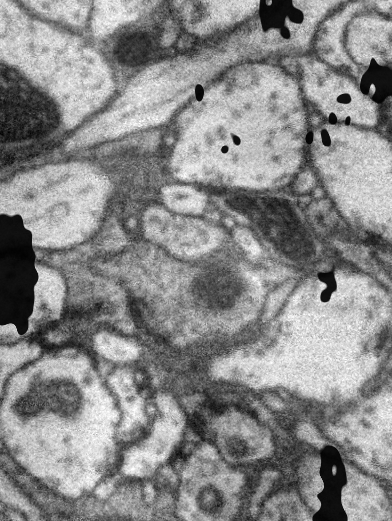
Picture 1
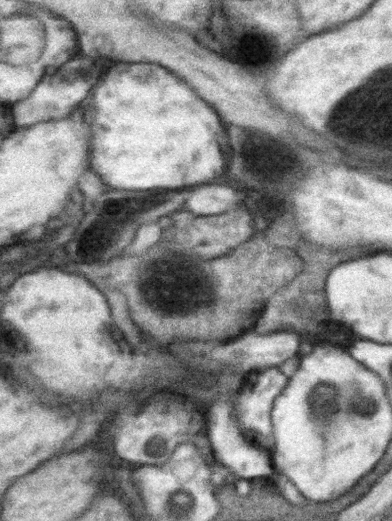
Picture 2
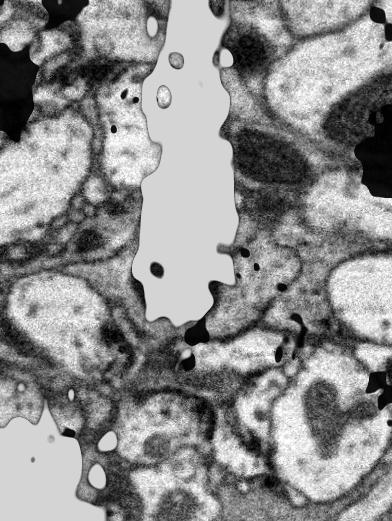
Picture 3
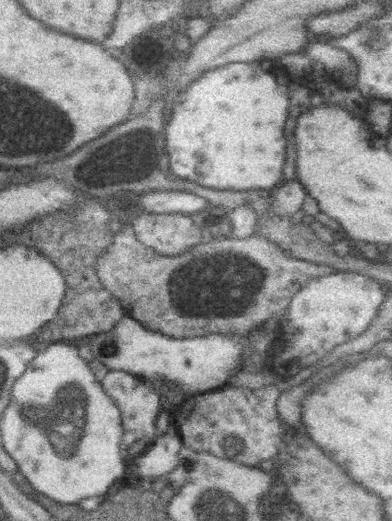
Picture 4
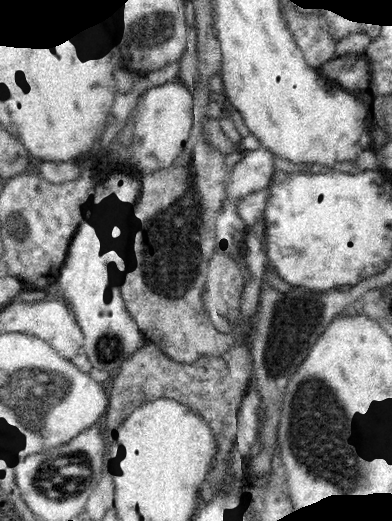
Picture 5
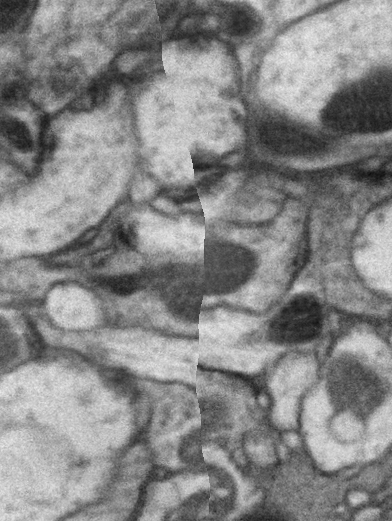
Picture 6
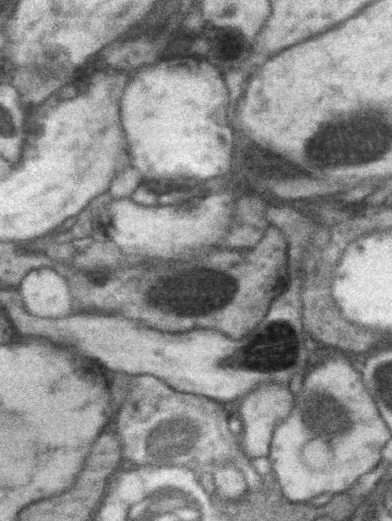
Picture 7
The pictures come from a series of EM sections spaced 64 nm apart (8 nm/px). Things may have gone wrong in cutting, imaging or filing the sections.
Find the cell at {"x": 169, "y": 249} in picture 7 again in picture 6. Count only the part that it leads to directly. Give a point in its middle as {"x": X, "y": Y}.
{"x": 190, "y": 235}

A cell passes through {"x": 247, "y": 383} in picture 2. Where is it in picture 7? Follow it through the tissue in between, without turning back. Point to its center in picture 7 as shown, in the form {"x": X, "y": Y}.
{"x": 261, "y": 413}

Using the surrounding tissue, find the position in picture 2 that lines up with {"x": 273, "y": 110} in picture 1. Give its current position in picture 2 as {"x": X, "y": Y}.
{"x": 118, "y": 110}

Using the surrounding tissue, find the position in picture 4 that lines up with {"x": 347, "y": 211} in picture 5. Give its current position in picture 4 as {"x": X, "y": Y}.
{"x": 243, "y": 110}

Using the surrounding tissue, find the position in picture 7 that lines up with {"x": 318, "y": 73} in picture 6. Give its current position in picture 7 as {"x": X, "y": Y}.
{"x": 306, "y": 102}

